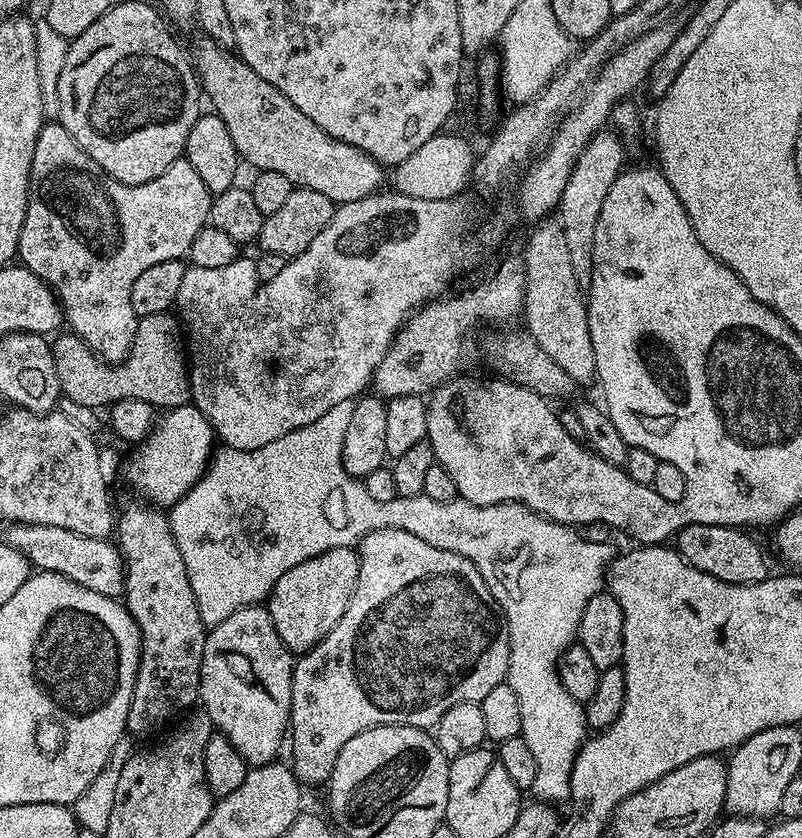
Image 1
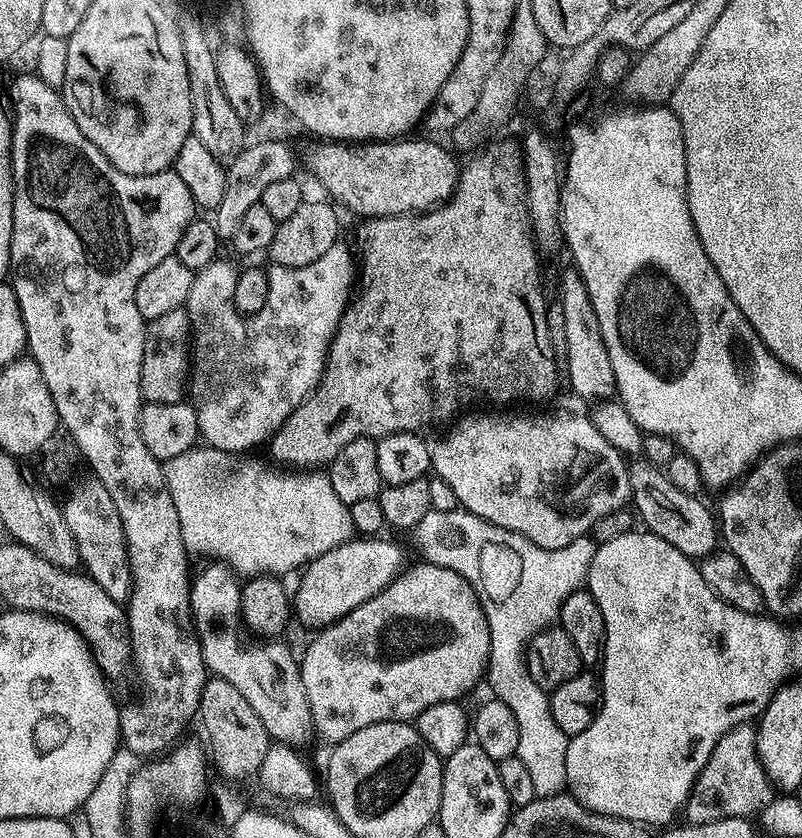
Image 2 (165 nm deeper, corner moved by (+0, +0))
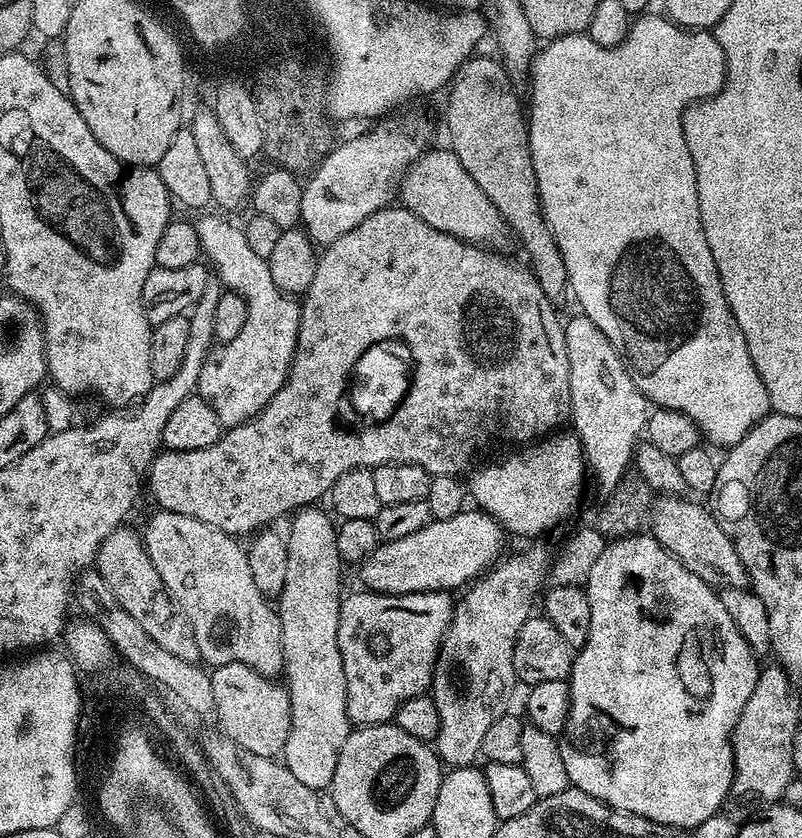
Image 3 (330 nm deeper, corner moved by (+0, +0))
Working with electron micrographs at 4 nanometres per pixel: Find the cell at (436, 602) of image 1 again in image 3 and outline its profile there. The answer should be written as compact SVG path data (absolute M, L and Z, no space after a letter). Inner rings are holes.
M359 590L340 601L338 618L338 650L342 654L342 670L346 674L346 710L353 725L386 724L395 717L397 710L415 696L423 696L431 689L432 671L444 632L452 621L454 600L447 591L411 592L391 596L385 592Z

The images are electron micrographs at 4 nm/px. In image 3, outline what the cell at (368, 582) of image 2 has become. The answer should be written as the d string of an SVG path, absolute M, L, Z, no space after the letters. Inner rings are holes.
M465 510L454 514L454 518L445 520L433 519L426 526L422 526L422 530L406 534L406 538L377 543L376 549L358 565L360 580L364 583L361 585L367 591L385 592L391 596L411 592L439 592L460 587L463 589L469 582L488 572L501 559L500 551L504 548L504 539L506 533L499 522L479 510Z

